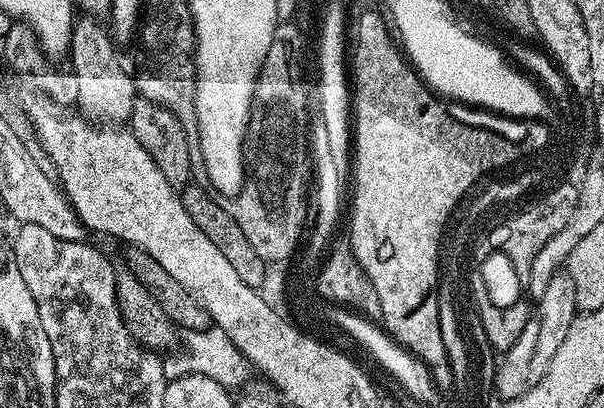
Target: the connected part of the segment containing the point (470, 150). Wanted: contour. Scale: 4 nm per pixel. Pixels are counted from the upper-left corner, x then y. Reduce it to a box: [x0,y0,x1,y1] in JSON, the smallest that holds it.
[351,16,522,390]

